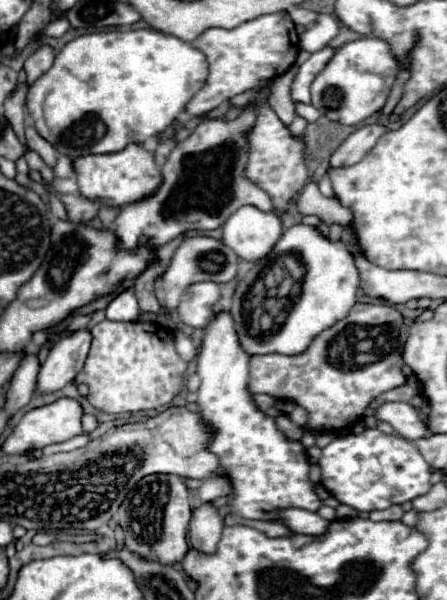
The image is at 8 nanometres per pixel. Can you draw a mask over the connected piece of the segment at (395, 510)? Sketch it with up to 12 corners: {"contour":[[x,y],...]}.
{"contour":[[392,505],[384,511],[372,511],[372,521],[400,521],[404,509]]}

